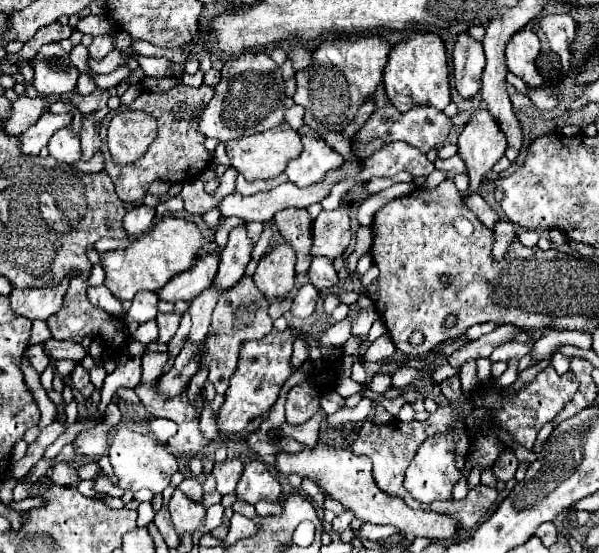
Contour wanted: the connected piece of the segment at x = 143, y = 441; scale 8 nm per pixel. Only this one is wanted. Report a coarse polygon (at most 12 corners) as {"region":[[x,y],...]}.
{"region":[[113,432],[115,486],[163,492],[177,460],[153,436]]}

